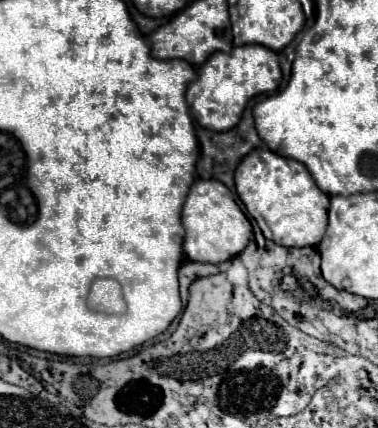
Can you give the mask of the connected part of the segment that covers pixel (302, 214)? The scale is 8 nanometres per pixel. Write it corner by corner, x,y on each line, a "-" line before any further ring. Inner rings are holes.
266,147
254,149
234,173
236,191
264,237
282,247
314,247
322,241
328,223
330,197
318,189
306,167

